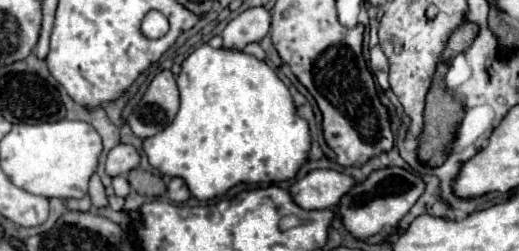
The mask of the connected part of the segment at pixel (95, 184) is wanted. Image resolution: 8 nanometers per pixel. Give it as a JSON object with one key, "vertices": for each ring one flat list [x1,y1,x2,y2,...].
{"vertices":[[94,174,94,176,90,178,90,190,88,190,88,192,90,192,90,196,92,196,94,208,98,208,98,206,108,206,108,198,106,198,106,194,104,194,104,186,102,186,98,174]]}

